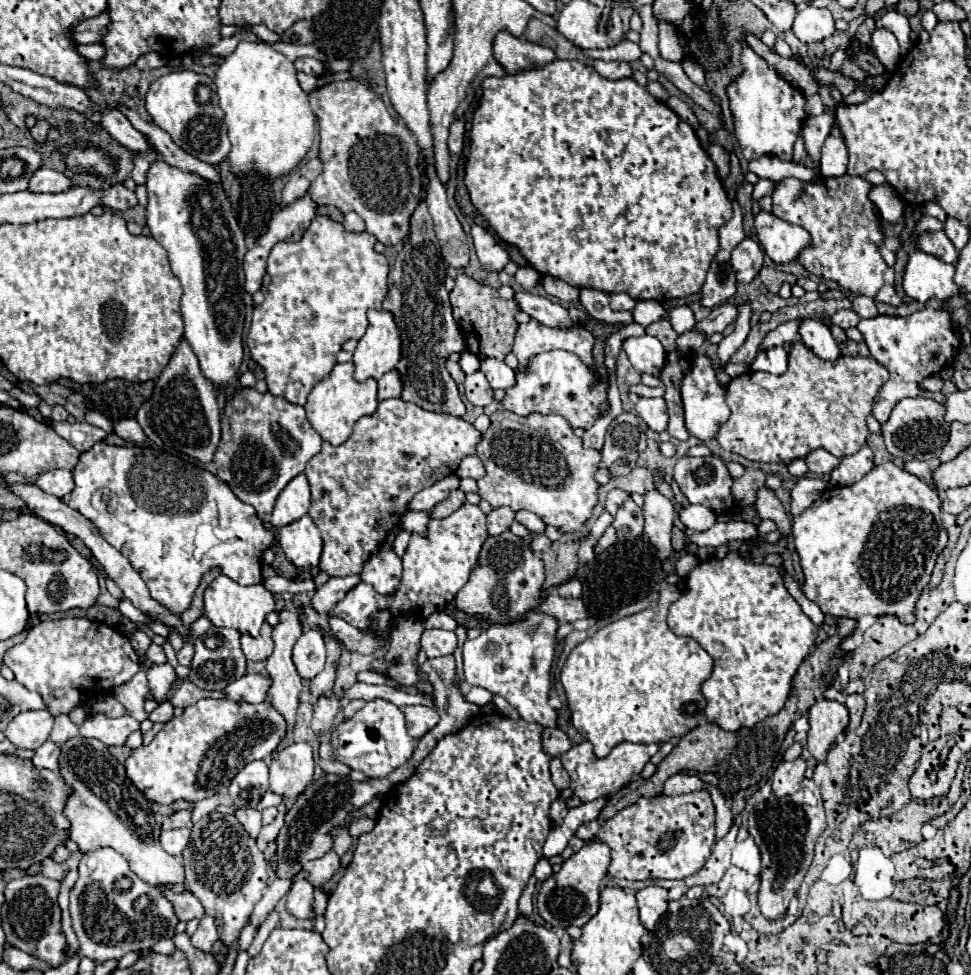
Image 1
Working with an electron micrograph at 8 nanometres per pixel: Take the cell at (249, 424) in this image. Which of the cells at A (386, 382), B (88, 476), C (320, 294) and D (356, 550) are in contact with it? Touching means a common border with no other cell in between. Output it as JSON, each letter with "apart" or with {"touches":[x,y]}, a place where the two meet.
{"A":"apart","B":{"touches":[238,497]},"C":{"touches":[284,399]},"D":{"touches":[312,456]}}

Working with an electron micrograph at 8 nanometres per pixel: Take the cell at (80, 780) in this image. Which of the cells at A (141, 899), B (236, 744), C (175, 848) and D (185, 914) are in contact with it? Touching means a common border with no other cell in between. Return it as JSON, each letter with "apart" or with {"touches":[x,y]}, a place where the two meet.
{"A":{"touches":[126,861]},"B":{"touches":[134,784]},"C":{"touches":[166,851]},"D":{"touches":[170,887]}}

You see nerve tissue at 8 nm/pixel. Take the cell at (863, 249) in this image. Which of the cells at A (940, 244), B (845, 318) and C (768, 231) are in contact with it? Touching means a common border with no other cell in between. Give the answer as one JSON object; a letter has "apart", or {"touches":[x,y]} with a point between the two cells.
{"A":"apart","B":"apart","C":{"touches":[796,225]}}

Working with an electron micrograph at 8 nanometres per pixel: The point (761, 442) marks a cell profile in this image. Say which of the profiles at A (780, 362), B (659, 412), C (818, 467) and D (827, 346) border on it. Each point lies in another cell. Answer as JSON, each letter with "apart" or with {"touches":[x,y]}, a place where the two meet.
{"A":{"touches":[773,374]},"B":"apart","C":{"touches":[824,449]},"D":{"touches":[816,354]}}

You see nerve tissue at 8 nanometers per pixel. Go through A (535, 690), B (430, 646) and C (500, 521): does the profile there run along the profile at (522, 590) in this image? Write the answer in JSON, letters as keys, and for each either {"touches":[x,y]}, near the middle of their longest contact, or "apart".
{"A":{"touches":[515,621]},"B":"apart","C":{"touches":[499,533]}}

